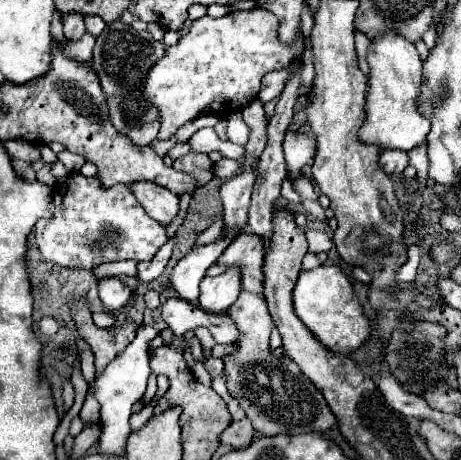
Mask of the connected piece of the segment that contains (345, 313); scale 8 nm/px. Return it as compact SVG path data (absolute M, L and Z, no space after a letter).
M318 266L314 270L302 270L300 278L296 282L294 288L294 310L300 316L300 320L314 332L314 336L318 336L318 340L328 346L332 352L336 354L352 354L356 352L362 344L366 344L366 340L370 338L370 320L364 314L364 308L350 284L350 280L342 274L342 270L338 266Z

